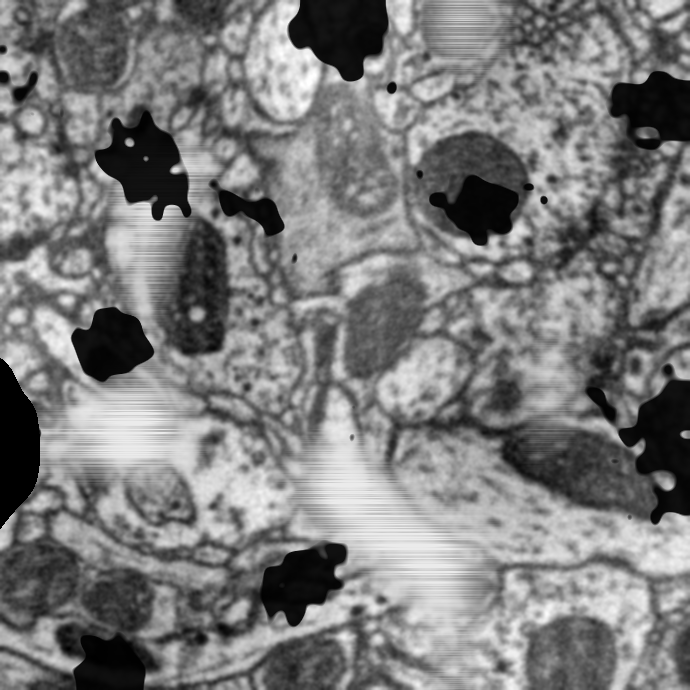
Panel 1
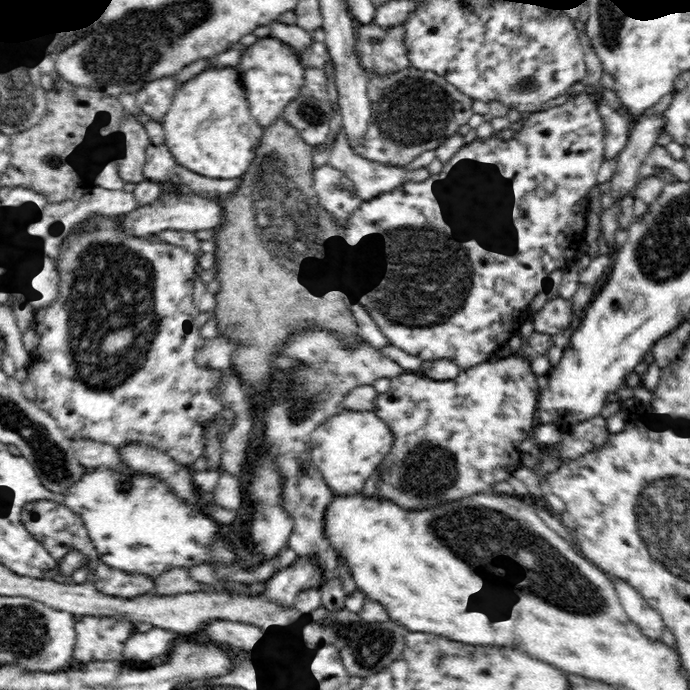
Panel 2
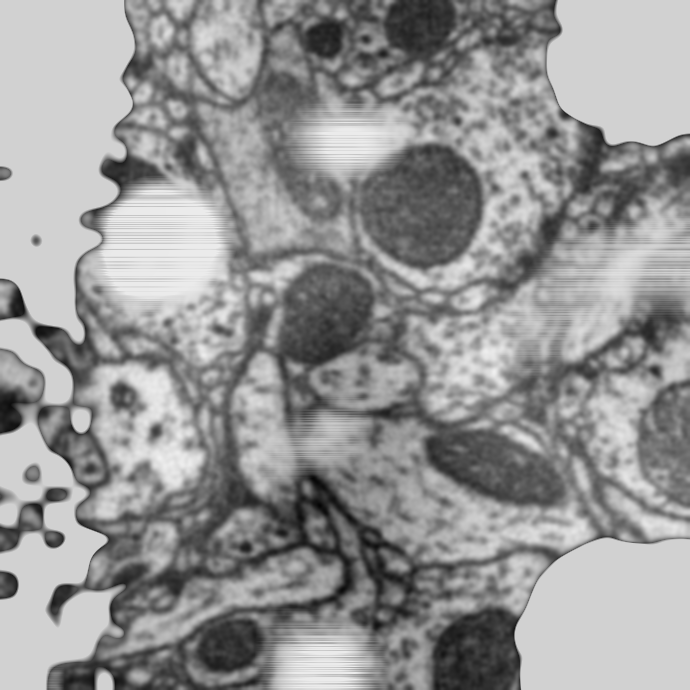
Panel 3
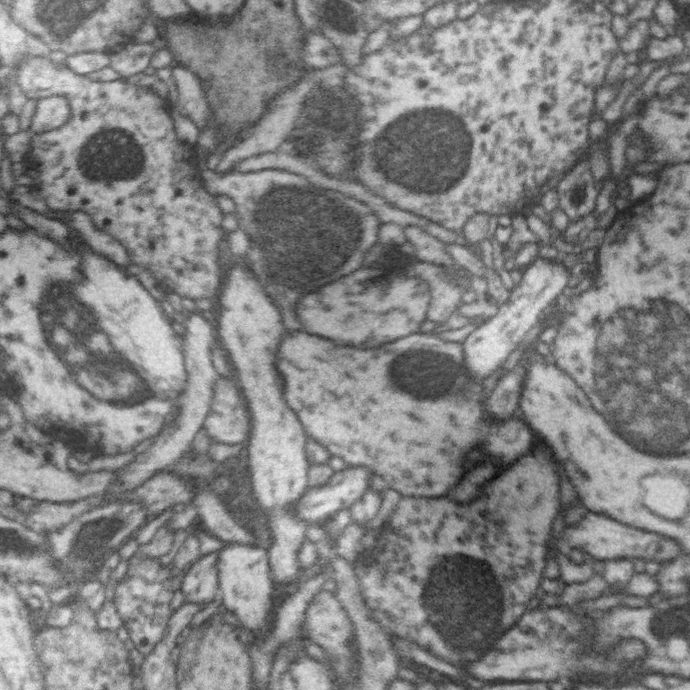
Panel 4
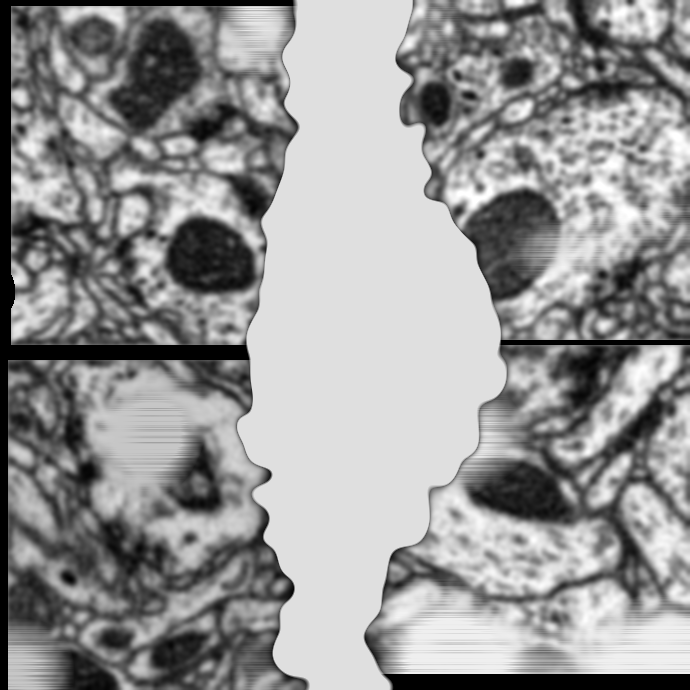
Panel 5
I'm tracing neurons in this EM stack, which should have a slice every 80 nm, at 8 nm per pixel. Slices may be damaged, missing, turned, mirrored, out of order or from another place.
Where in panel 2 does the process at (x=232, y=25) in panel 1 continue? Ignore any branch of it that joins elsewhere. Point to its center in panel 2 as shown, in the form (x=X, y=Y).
(x=154, y=100)

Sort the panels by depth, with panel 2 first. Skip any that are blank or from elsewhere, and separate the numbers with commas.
2, 1, 3, 5, 4

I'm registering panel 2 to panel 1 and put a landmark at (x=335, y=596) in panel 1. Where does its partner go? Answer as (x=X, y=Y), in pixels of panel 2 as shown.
(x=247, y=642)

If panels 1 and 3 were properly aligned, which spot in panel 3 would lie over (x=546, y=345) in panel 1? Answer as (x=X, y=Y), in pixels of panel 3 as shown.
(x=486, y=368)

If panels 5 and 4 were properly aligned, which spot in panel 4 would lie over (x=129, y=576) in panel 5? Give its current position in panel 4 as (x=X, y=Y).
(x=66, y=465)

